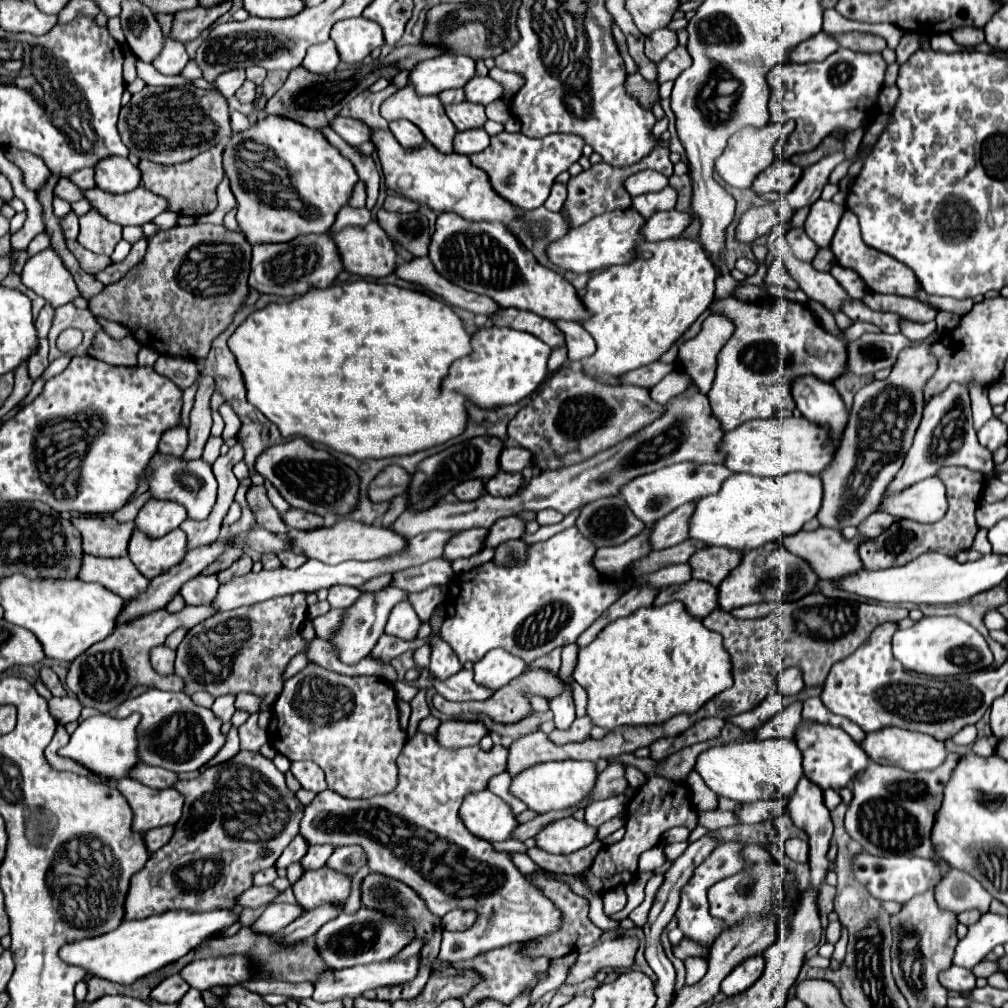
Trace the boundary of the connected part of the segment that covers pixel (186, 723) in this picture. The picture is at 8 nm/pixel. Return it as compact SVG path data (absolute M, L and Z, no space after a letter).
M154 688L140 694L138 698L126 700L116 710L116 714L132 712L142 714L142 722L138 728L140 760L150 766L160 766L176 774L194 772L210 762L226 742L226 736L222 734L222 720L216 718L212 710L194 704L192 698L184 692L162 692Z

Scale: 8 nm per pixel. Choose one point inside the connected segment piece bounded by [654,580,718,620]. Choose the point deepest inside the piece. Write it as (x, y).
(700, 599)

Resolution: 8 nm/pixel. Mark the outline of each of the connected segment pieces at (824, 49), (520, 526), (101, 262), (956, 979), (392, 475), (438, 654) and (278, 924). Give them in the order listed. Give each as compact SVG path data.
M822 30L810 40L804 40L802 44L798 44L796 50L790 54L790 60L792 62L820 62L828 58L832 52L836 52L838 48L840 44L836 42L836 38Z
M506 516L506 518L500 518L500 520L492 526L492 530L490 530L488 540L486 540L486 546L496 548L496 546L502 544L502 542L520 538L524 530L526 530L526 522L524 522L520 516Z
M68 242L68 248L70 248L70 252L78 258L80 266L82 266L86 272L90 272L90 274L100 272L100 270L103 270L112 263L110 257L88 252L88 250L84 250L78 242Z
M948 968L948 972L944 972L944 976L940 976L942 984L948 988L948 990L954 990L954 992L970 992L976 988L976 976L970 972L970 970L964 970L964 968Z
M388 466L382 470L368 486L368 496L372 502L392 500L398 494L404 494L408 488L410 474L398 466Z
M434 636L430 644L432 644L432 658L430 658L428 670L430 670L432 678L446 680L462 670L460 660L452 652L452 648L448 648L448 644L444 644L444 640L440 636Z
M272 902L264 914L254 924L254 932L262 934L276 934L282 928L286 928L290 922L294 922L298 916L304 914L304 908L300 904L284 904L284 902Z

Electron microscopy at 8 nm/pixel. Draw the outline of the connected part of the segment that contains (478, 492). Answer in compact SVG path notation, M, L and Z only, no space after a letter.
M468 480L466 484L460 484L454 488L454 494L460 502L472 502L478 500L484 492L484 480Z

